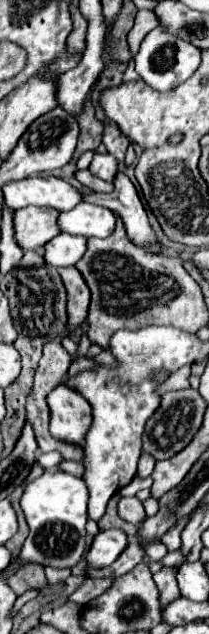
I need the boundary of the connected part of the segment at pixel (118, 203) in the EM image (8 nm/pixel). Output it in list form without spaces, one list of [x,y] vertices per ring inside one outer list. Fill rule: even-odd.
[[[120,172],[116,176],[114,190],[110,194],[90,194],[90,196],[84,196],[84,200],[106,206],[112,212],[116,212],[126,226],[126,234],[130,236],[130,242],[134,242],[136,246],[166,248],[164,244],[158,242],[158,238],[148,222],[146,210],[138,198],[138,192],[126,174]]]

